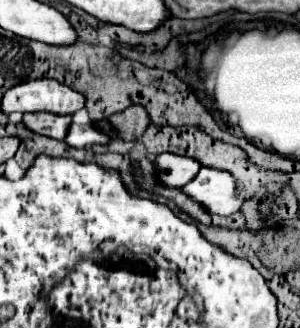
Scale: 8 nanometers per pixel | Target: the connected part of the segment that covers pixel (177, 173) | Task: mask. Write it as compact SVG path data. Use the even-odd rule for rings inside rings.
M164 152L156 156L156 168L160 180L166 186L184 186L188 184L188 180L192 180L192 176L196 176L196 172L200 172L202 166L196 164L196 160L192 160L190 156L176 156Z

